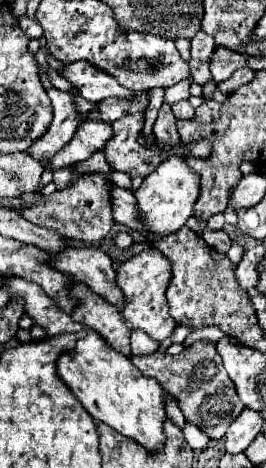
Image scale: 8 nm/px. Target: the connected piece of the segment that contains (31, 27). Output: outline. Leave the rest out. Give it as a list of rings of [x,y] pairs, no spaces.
[[[20,17],[20,27],[24,27],[24,31],[32,37],[32,39],[40,39],[42,37],[42,27],[38,25],[38,21],[34,17]]]

